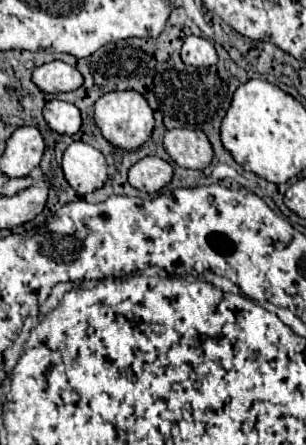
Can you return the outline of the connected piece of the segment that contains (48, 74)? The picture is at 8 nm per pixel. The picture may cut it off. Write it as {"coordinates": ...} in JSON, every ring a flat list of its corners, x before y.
{"coordinates":[[54,60,48,64,42,64,40,68,34,70,32,80,36,82,36,86,44,92,70,92,76,90,84,84,84,76,70,64,62,62,62,60]]}

